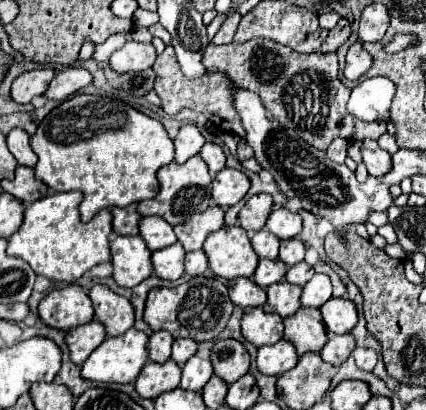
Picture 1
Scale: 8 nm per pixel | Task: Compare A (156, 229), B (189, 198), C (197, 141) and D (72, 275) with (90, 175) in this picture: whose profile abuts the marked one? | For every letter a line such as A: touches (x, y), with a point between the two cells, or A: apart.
A: apart
B: touches (157, 181)
C: touches (174, 150)
D: touches (79, 203)

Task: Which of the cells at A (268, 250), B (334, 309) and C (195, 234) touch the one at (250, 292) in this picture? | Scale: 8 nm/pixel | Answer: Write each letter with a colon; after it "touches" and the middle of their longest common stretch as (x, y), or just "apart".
A: apart
B: apart
C: apart

